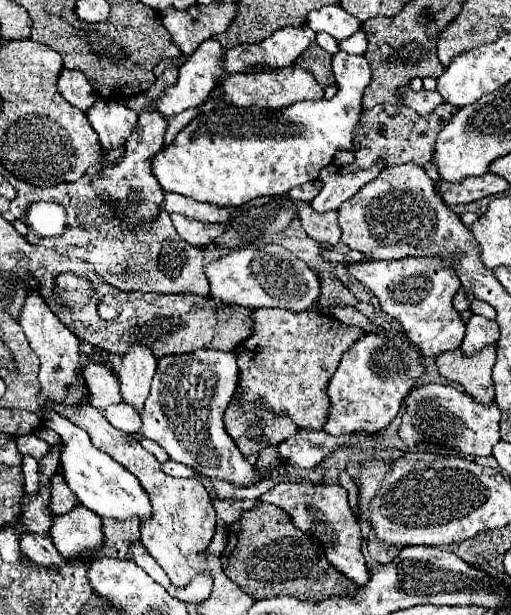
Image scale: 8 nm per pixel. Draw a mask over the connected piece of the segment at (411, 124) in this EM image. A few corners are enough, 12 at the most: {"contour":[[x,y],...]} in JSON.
{"contour":[[399,104],[361,114],[355,162],[339,172],[425,166],[457,106],[427,116]]}

